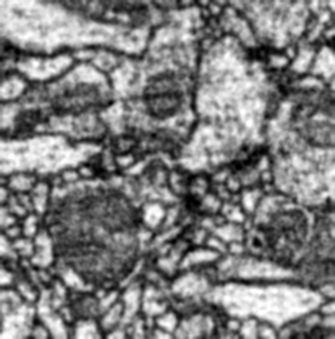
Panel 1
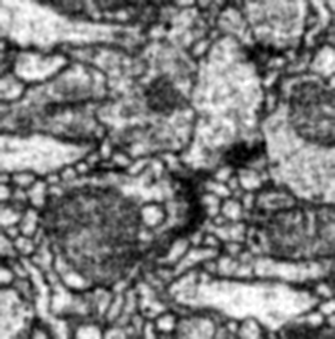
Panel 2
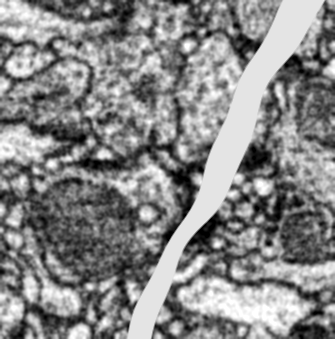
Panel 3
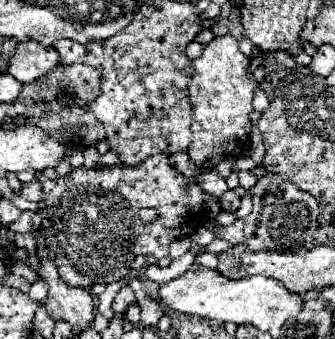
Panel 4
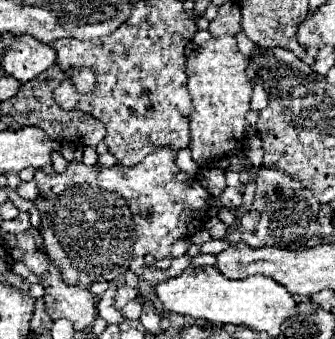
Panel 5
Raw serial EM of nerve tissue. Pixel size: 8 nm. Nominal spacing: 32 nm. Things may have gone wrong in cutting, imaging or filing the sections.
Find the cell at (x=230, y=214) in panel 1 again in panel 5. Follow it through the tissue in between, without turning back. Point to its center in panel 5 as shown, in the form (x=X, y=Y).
(x=231, y=199)

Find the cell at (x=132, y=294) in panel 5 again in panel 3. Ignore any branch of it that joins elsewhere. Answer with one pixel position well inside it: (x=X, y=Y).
(x=108, y=300)

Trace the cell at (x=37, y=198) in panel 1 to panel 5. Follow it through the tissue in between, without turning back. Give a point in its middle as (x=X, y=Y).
(x=29, y=191)

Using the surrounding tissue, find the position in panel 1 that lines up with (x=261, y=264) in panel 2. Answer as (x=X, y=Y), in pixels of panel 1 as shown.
(x=261, y=264)

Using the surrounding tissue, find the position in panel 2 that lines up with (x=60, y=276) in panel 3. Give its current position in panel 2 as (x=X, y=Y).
(x=70, y=280)

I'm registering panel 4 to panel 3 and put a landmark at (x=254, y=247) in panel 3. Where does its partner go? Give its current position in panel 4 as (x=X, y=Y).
(x=241, y=242)

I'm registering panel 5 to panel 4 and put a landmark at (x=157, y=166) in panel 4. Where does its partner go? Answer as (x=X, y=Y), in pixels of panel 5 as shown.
(x=157, y=166)

